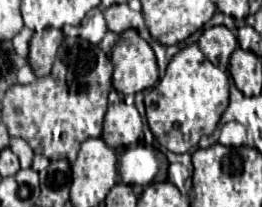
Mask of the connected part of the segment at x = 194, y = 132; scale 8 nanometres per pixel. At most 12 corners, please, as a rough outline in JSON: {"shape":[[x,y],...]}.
{"shape":[[196,43],[144,95],[152,135],[198,147],[228,107],[228,73]]}

